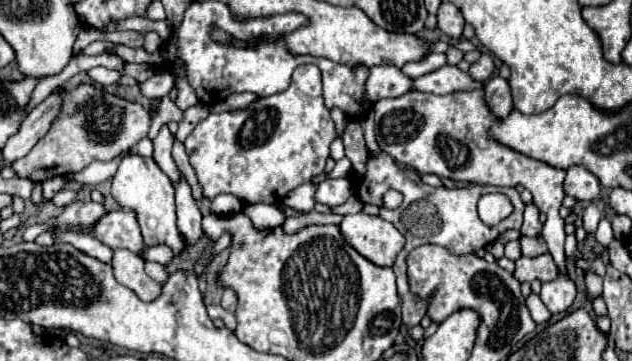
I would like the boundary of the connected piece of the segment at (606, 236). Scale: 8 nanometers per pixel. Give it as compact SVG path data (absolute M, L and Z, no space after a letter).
M602 219L602 221L600 221L600 225L598 225L598 231L594 233L594 235L596 235L596 241L598 241L598 243L602 243L602 245L608 245L608 243L614 239L614 237L612 237L612 231L610 231L610 229L606 229L606 227L610 227L610 225L608 225L608 221L606 221L606 219Z

